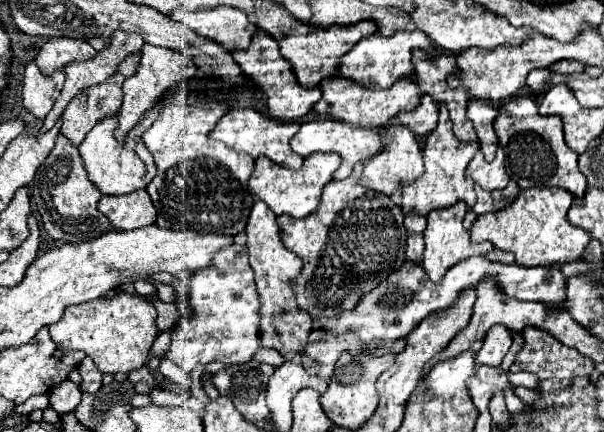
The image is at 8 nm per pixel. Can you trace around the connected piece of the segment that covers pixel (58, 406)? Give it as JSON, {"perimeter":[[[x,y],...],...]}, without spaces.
{"perimeter":[[[70,380],[58,382],[58,386],[54,386],[48,396],[50,396],[50,408],[54,408],[58,414],[74,410],[74,406],[78,406],[78,402],[82,400],[82,392],[78,384]]]}

